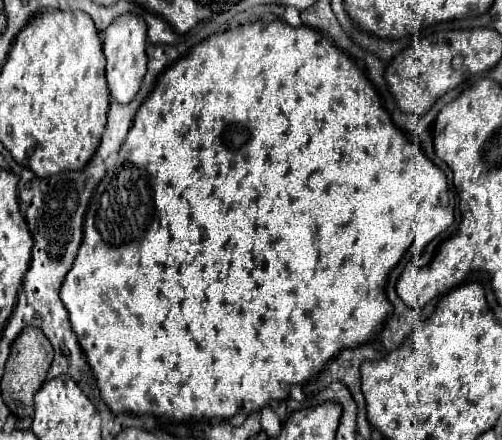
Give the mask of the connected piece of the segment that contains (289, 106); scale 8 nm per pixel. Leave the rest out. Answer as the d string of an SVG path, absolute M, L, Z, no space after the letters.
M257 21L257 23L249 23L249 25L243 25L243 27L223 31L223 33L215 33L215 35L207 37L205 41L195 45L189 55L181 57L175 65L167 67L158 77L154 89L137 111L133 129L129 131L127 141L119 151L117 163L107 169L105 177L99 181L97 189L93 191L93 197L91 197L89 207L87 207L87 215L85 215L83 243L79 247L73 269L67 273L67 277L63 281L61 301L65 303L65 307L67 307L69 315L71 315L73 331L77 333L79 345L81 345L85 357L87 357L87 363L93 369L95 383L97 383L97 387L101 391L101 399L107 403L107 407L113 413L153 415L153 417L167 419L167 421L187 421L187 419L197 419L199 421L199 419L215 419L215 417L231 419L239 411L249 415L253 411L263 409L265 405L287 399L295 385L309 383L309 381L317 379L317 375L327 365L327 361L333 359L335 355L339 355L341 349L363 345L371 337L381 333L387 319L393 315L393 305L387 301L387 295L385 295L385 283L387 283L389 271L399 263L401 255L411 247L411 243L415 239L429 243L433 237L443 233L451 223L453 223L453 199L451 199L451 193L449 193L445 173L435 163L431 163L431 160L426 158L418 147L409 142L408 138L393 125L391 116L383 106L378 91L372 82L365 77L365 73L335 43L331 43L329 35L325 35L323 31L317 31L313 27L307 27L307 25L291 27L291 25L281 23L281 21L271 21L271 23Z

